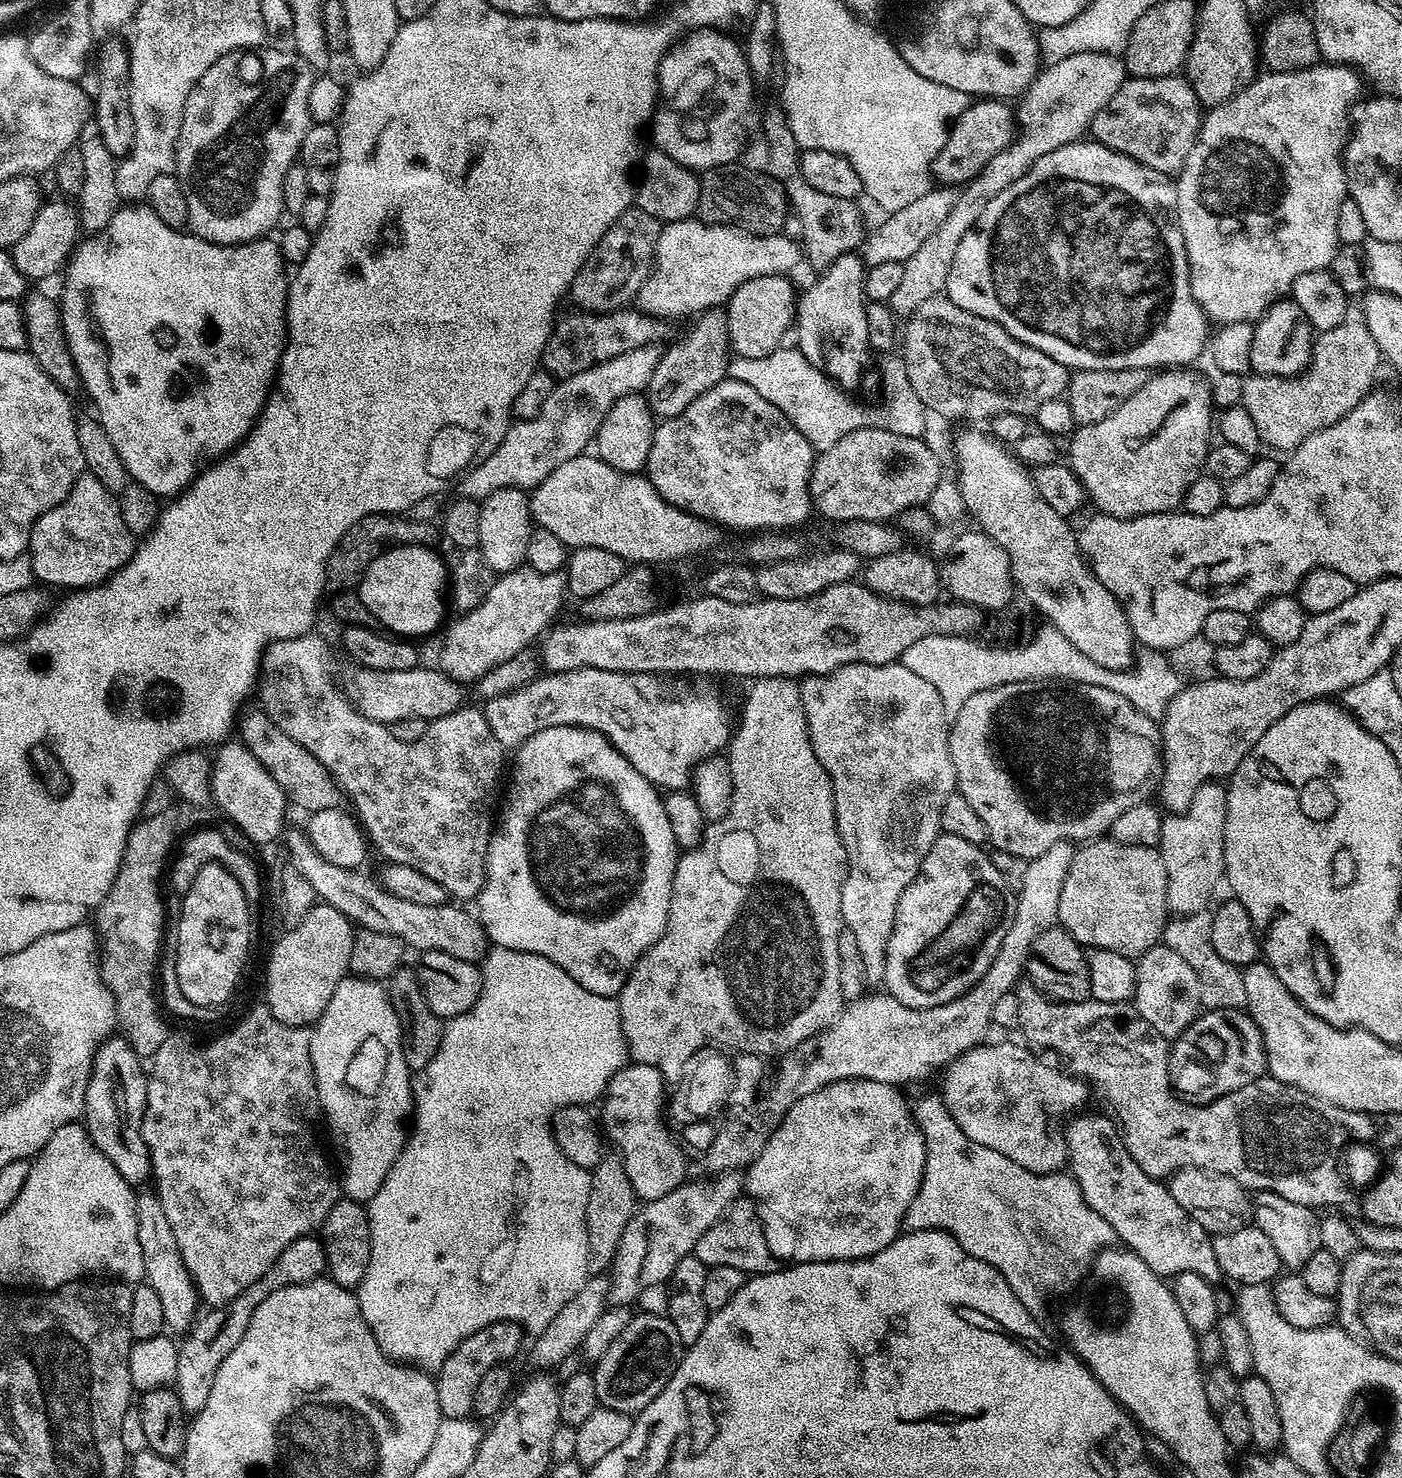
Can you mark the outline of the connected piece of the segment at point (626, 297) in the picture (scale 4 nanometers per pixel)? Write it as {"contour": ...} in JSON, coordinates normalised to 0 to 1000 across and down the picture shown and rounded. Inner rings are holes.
{"contour":[[[453,139],[447,141],[435,156],[427,161],[427,166],[424,166],[418,177],[415,177],[407,196],[407,203],[411,205],[410,208],[430,212],[450,206],[466,183],[471,154],[472,150],[461,145],[461,142]]]}

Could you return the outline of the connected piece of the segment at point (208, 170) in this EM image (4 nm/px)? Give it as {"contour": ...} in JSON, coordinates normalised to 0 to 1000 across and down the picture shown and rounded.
{"contour":[[[200,32],[188,33],[188,41],[186,42],[185,52],[180,57],[171,57],[169,60],[162,60],[156,49],[163,49],[165,46],[165,40],[160,39],[154,43],[153,47],[148,51],[141,53],[138,61],[136,61],[136,66],[133,66],[133,72],[130,77],[130,85],[126,94],[126,116],[124,117],[130,126],[130,131],[133,134],[133,142],[134,143],[133,154],[137,159],[144,161],[147,164],[153,165],[176,165],[178,162],[186,162],[197,151],[200,146],[203,145],[201,137],[201,120],[204,120],[204,115],[207,115],[208,111],[212,110],[215,99],[215,93],[218,93],[218,88],[223,83],[220,76],[220,67],[221,66],[221,58],[224,53],[224,47],[215,40],[210,34],[202,35]]]}

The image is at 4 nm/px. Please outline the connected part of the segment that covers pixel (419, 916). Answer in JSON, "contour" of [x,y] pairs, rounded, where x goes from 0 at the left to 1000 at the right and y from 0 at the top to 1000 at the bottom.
{"contour":[[[216,560],[208,560],[202,564],[201,572],[205,576],[207,584],[215,591],[215,594],[218,594],[218,597],[221,597],[221,599],[224,599],[226,610],[238,613],[238,616],[247,618],[252,626],[257,629],[277,631],[292,642],[297,641],[297,645],[312,643],[315,645],[324,645],[324,648],[330,648],[336,652],[345,650],[350,637],[345,631],[345,626],[337,618],[336,620],[331,615],[333,614],[322,610],[301,613],[300,611],[284,608],[275,603],[267,592],[262,593],[257,587],[245,587],[238,586],[238,583],[233,583],[233,581],[230,581],[227,575],[224,575]]]}

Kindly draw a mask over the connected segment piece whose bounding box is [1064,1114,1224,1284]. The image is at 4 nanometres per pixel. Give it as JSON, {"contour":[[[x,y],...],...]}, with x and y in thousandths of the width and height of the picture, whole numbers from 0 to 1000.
{"contour":[[[787,754],[773,754],[765,754],[761,758],[759,769],[762,773],[763,795],[772,805],[777,817],[786,821],[786,824],[789,824],[789,827],[792,827],[797,838],[805,846],[812,848],[826,863],[835,865],[842,861],[854,861],[865,869],[869,868],[869,865],[872,866],[873,863],[866,850],[864,834],[862,834],[856,827],[852,827],[852,824],[849,824],[849,821],[846,821],[846,819],[840,816],[840,813],[837,813],[837,808],[835,808],[833,802],[830,798],[817,794],[817,792],[815,792],[815,789],[809,786],[794,758],[791,758]]]}

